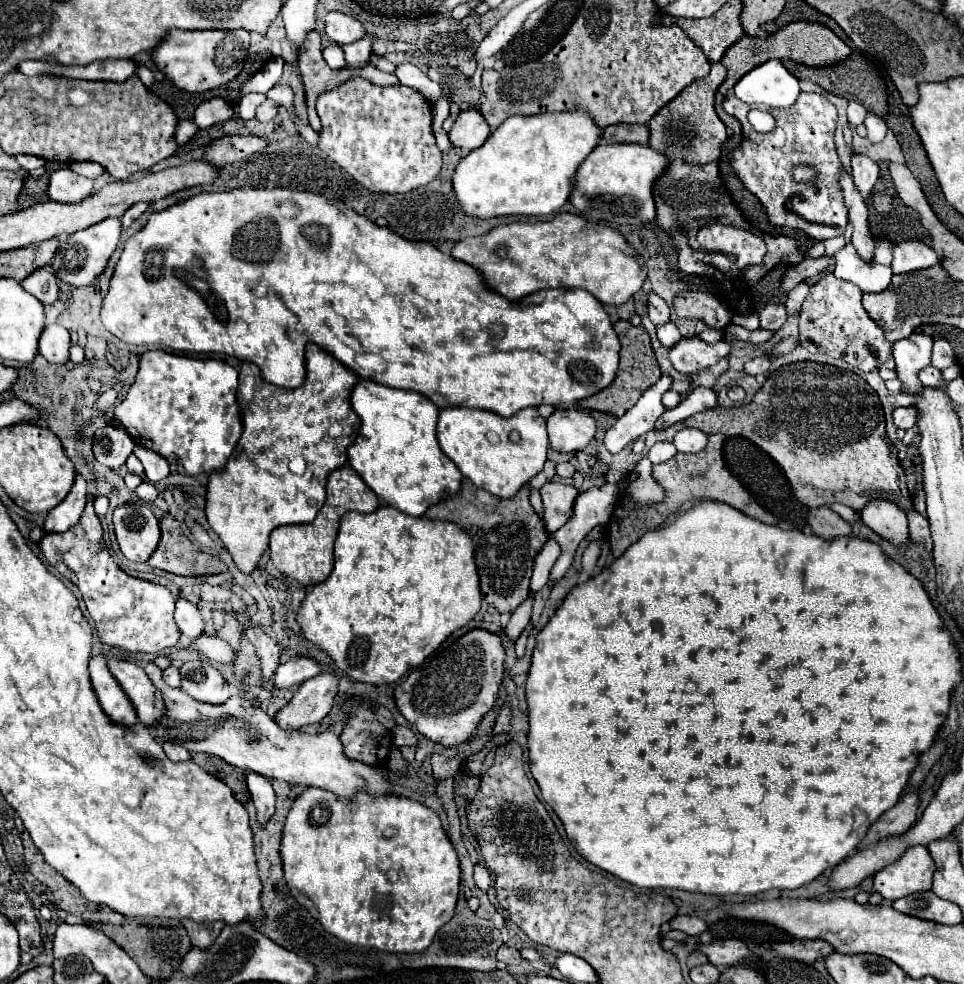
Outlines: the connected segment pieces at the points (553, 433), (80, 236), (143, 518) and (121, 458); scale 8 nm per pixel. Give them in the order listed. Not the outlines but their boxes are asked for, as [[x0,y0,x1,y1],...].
[[547,408,595,452],[51,218,121,286],[113,504,161,562],[93,426,135,470]]

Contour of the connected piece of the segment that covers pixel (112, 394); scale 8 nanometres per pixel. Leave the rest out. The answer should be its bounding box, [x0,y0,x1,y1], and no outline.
[97,388,117,412]

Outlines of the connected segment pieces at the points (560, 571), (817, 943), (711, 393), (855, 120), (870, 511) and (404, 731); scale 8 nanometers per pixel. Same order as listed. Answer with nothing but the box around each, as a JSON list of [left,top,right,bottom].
[[553,484,617,576],[773,940,833,964],[655,386,719,430],[847,100,867,126],[861,500,909,548],[393,726,417,748]]

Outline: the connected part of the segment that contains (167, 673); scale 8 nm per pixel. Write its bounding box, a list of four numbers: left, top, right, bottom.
[163,666,181,688]

